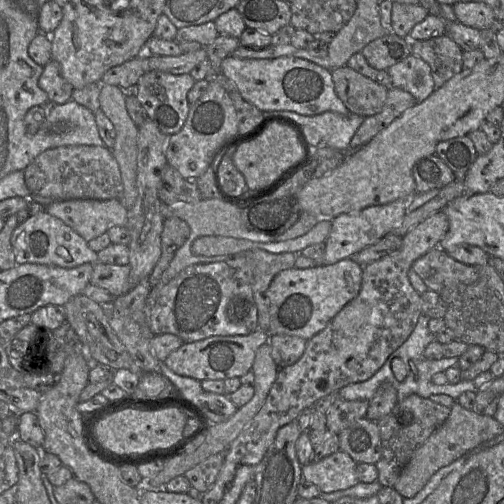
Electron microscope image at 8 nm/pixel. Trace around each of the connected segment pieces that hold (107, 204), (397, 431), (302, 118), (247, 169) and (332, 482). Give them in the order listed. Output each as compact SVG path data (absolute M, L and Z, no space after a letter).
M116 198L55 200L44 208L87 242L107 233L114 226L125 226L127 219L126 207Z
M417 394L398 401L387 415L377 422L380 430L382 455L377 463L377 481L383 487L393 487L414 452L444 423L451 408L423 398Z
M265 111L264 115L288 116L302 126L309 126L315 129L321 138L321 144L331 148L350 153L349 146L351 139L364 117L350 113L342 115L336 112L327 111L317 115L302 115L294 111Z
M273 122L253 141L240 145L233 152L233 163L250 189L266 189L276 183L293 165L302 161L307 152L289 126Z
M337 452L302 466L303 479L311 482L321 493L345 490L360 482L357 463L345 452Z

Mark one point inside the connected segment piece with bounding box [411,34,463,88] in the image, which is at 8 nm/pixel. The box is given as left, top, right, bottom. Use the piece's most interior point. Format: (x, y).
(444, 56)

